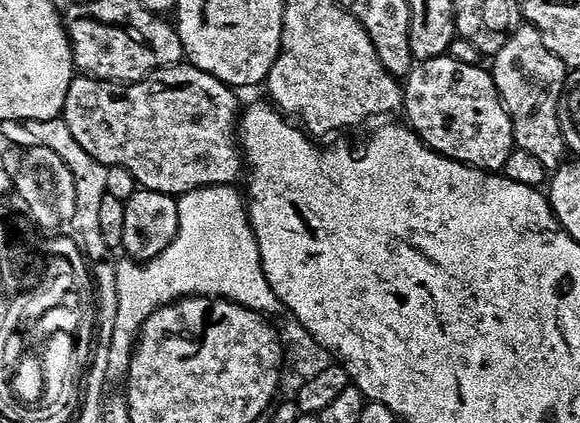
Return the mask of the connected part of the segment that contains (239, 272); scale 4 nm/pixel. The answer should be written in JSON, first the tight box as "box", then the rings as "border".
{"box":[108,185,281,368],"border":[[[230,185],[226,186],[202,186],[200,190],[190,190],[188,194],[178,195],[177,201],[179,207],[177,208],[177,216],[179,217],[179,231],[174,240],[169,244],[169,248],[165,248],[165,252],[161,252],[157,257],[151,258],[147,262],[137,262],[134,258],[124,257],[123,262],[116,261],[114,263],[116,274],[116,291],[117,291],[117,314],[113,321],[113,332],[111,342],[108,344],[109,362],[112,367],[119,366],[119,368],[126,368],[131,362],[131,351],[135,349],[135,343],[139,336],[139,330],[143,326],[143,322],[155,309],[159,306],[166,306],[167,303],[175,301],[176,298],[184,296],[218,296],[220,298],[227,298],[230,302],[236,302],[242,306],[248,306],[250,310],[257,310],[264,316],[272,316],[271,314],[280,313],[281,307],[279,305],[279,298],[273,292],[273,288],[269,288],[269,280],[265,280],[265,272],[263,265],[259,259],[259,249],[257,248],[257,240],[255,233],[251,230],[251,222],[247,218],[245,209],[245,198],[242,193],[239,194]]]}

